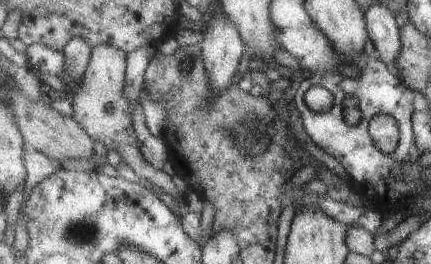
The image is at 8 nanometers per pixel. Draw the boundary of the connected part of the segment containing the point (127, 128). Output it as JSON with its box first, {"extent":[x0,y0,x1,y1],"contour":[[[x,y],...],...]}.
{"extent":[74,46,140,150],"contour":[[[97,46],[92,50],[89,70],[84,82],[78,88],[74,99],[74,117],[89,134],[103,142],[108,149],[117,150],[123,144],[135,145],[140,142],[135,127],[134,106],[123,93],[127,78],[128,54],[115,46]]]}

